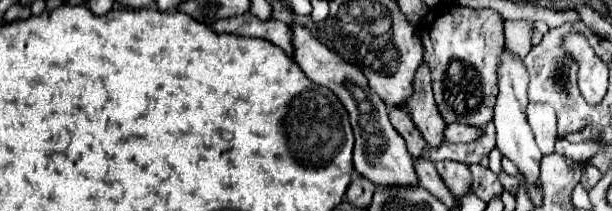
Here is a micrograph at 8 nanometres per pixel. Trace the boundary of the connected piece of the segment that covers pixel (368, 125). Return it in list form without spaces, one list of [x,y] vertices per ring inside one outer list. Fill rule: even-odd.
[[[291,24],[293,28],[293,48],[295,48],[295,62],[301,66],[301,70],[307,74],[309,80],[313,80],[319,86],[329,88],[345,106],[349,114],[349,122],[355,134],[355,150],[353,150],[353,162],[355,170],[361,176],[367,176],[373,180],[375,186],[403,186],[403,184],[417,184],[417,176],[413,170],[413,158],[407,152],[407,146],[403,144],[403,138],[399,132],[391,126],[387,116],[387,106],[383,100],[367,86],[367,78],[363,72],[339,58],[333,50],[329,50],[325,44],[315,40],[311,32],[305,26]]]

